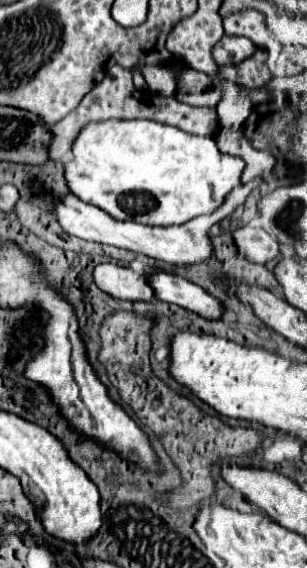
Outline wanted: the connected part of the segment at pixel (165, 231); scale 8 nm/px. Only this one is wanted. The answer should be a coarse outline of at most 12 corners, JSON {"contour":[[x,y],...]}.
{"contour":[[256,178],[216,212],[182,226],[114,220],[66,194],[54,202],[62,230],[168,264],[212,254],[208,228],[243,204]]}

